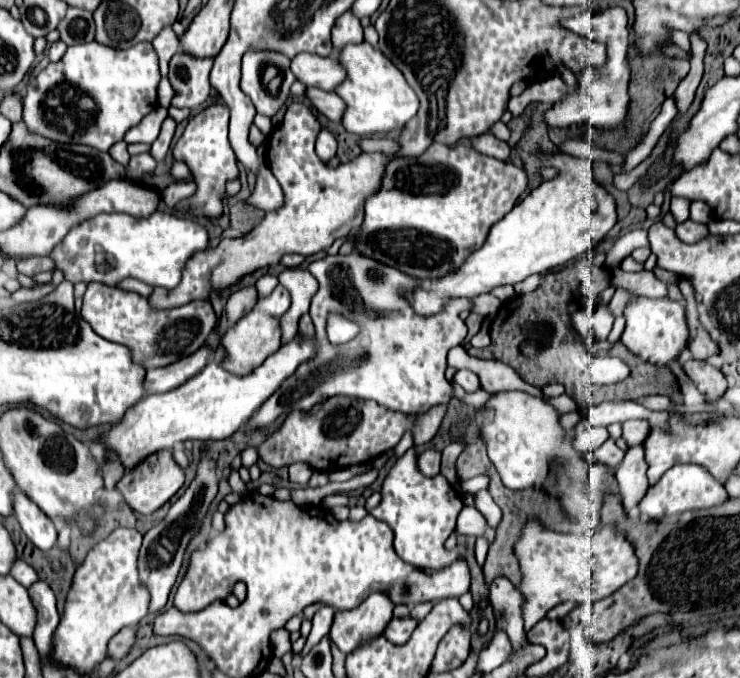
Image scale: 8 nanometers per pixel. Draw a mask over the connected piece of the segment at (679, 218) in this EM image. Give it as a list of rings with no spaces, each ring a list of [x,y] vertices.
[[[672,198],[670,212],[672,212],[672,216],[674,216],[676,224],[686,222],[686,218],[688,218],[688,206],[690,206],[690,202],[688,202],[688,200],[684,200],[684,198]]]

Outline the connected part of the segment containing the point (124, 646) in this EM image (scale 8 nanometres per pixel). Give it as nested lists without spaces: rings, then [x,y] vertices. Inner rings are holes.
[[[128,626],[126,630],[120,630],[114,640],[110,640],[110,654],[114,660],[122,660],[130,654],[134,642],[136,642],[136,628],[134,626]]]

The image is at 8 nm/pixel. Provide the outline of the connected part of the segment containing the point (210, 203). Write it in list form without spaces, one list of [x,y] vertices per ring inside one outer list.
[[[212,104],[194,118],[190,118],[184,134],[176,142],[172,154],[176,160],[182,160],[188,164],[198,190],[190,200],[180,202],[182,212],[192,212],[194,216],[220,216],[222,214],[222,196],[224,196],[224,184],[226,180],[238,178],[238,160],[234,158],[234,152],[228,142],[228,108],[224,104]]]

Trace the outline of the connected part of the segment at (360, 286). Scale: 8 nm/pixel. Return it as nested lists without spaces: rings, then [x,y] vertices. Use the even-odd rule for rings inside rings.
[[[336,254],[314,260],[308,270],[320,284],[310,304],[316,334],[326,334],[326,314],[330,314],[330,310],[342,310],[344,314],[350,314],[350,318],[358,318],[358,322],[362,322],[362,332],[346,346],[322,346],[322,358],[300,366],[298,374],[288,378],[282,384],[282,390],[262,404],[262,410],[258,410],[244,426],[246,434],[270,426],[286,412],[286,406],[290,404],[286,400],[292,400],[294,410],[310,410],[316,404],[342,394],[374,400],[380,406],[406,416],[418,416],[438,404],[448,404],[452,386],[444,378],[446,354],[466,338],[466,324],[458,314],[471,310],[470,300],[454,298],[442,314],[436,314],[434,318],[414,318],[406,302],[398,298],[398,286],[414,286],[418,280],[398,270],[390,270],[390,266],[378,266],[378,262],[370,262],[370,258],[358,258],[358,254]]]

